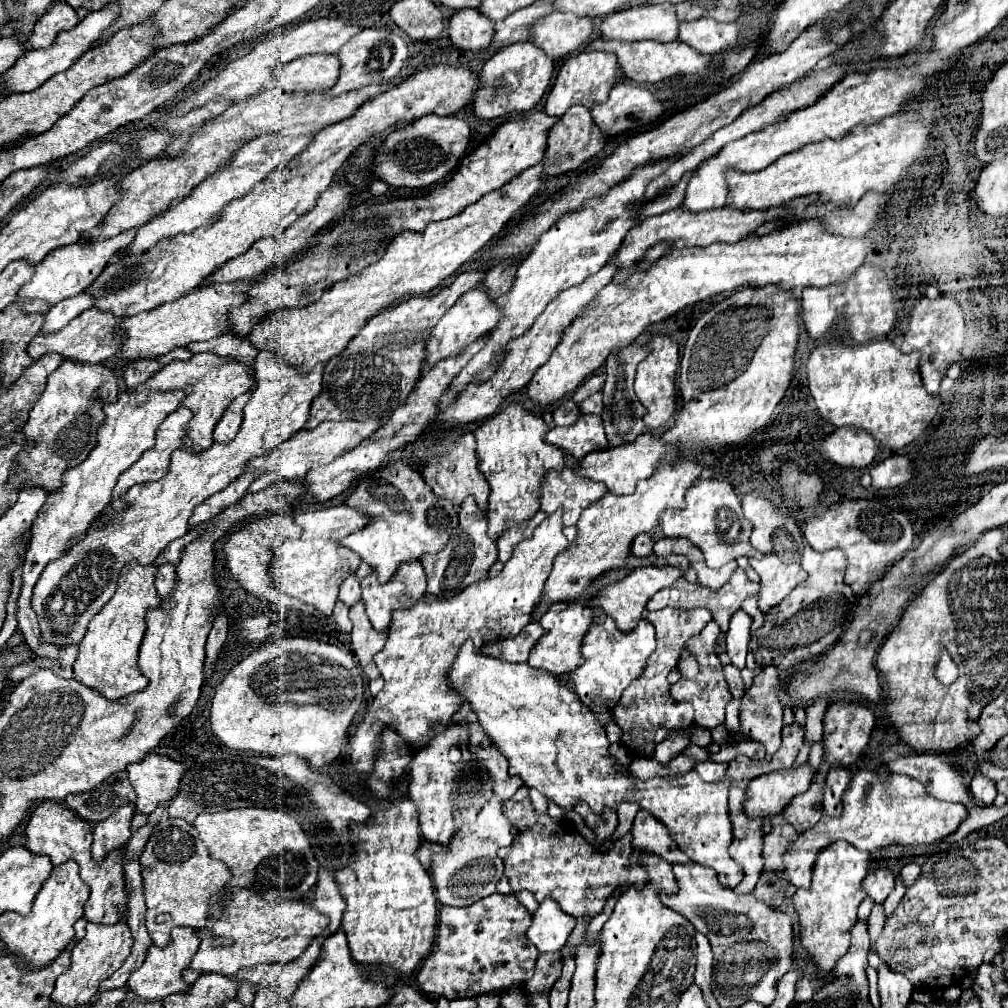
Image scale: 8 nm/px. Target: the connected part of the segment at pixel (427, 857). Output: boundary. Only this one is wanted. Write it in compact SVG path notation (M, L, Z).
M423 844L417 852L417 858L419 862L423 864L423 868L429 868L431 866L431 856L433 854L439 854L439 852L447 852L447 846L441 846L441 844Z

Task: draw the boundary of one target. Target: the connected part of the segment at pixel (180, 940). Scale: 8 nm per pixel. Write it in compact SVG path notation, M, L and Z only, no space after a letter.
M173 928L171 932L173 940L169 946L165 948L159 948L155 944L151 944L151 948L147 948L147 956L145 956L145 962L139 970L131 972L129 980L127 980L127 988L137 996L137 998L143 998L143 1000L149 1000L149 1002L155 1002L155 1000L163 1000L165 996L169 994L175 994L175 992L185 992L189 988L189 984L181 978L181 972L189 966L193 954L199 950L199 938L195 936L195 930L193 928Z

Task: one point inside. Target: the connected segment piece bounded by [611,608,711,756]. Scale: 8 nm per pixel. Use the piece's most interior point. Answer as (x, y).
(646, 712)

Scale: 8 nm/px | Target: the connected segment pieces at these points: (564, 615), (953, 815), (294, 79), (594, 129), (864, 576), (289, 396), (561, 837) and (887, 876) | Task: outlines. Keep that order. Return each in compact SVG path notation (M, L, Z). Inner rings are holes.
M579 600L551 604L539 620L539 624L545 628L545 634L539 638L539 642L531 650L527 664L531 668L543 668L543 670L549 670L553 674L563 674L563 672L575 670L583 662L581 644L583 644L583 638L585 638L589 626L593 624L593 618L595 618L593 610Z
M859 770L849 788L843 794L843 812L841 816L823 816L813 828L803 830L797 840L783 854L785 868L775 872L779 880L787 880L797 888L809 888L811 872L815 864L815 856L819 848L835 840L847 840L859 850L873 852L891 844L931 844L941 840L957 830L957 826L965 820L967 808L963 804L941 802L935 796L927 794L925 786L909 776L889 774L887 782L875 770Z
M311 54L275 70L283 92L329 90L339 78L339 58L335 54Z
M571 106L555 124L555 128L551 128L549 132L549 140L547 140L547 152L545 152L545 172L549 176L559 176L563 172L569 170L577 170L581 164L585 164L587 160L591 160L593 156L597 156L601 152L601 148L609 142L609 136L601 132L601 128L593 122L591 118L591 110L585 106Z
M847 500L831 504L821 514L813 514L805 520L803 536L813 550L841 548L847 558L845 584L853 588L855 594L865 592L875 580L883 578L889 568L901 560L913 542L913 528L905 514L897 510L881 512L875 502L869 500Z
M261 350L255 358L255 380L257 380L257 388L251 396L251 400L245 404L243 408L243 422L241 428L237 432L237 436L227 442L227 444L219 444L213 442L207 450L175 450L171 456L171 464L169 464L169 472L167 476L163 476L157 482L145 482L145 484L135 484L131 490L125 492L125 496L121 500L127 500L127 508L115 510L107 504L107 508L103 508L101 516L91 524L87 536L75 546L71 548L65 556L51 560L45 570L39 576L39 582L33 588L33 610L37 614L39 626L43 630L43 640L49 644L55 644L57 648L61 646L71 646L71 644L79 644L87 632L87 624L89 620L99 614L99 610L111 600L111 596L117 590L117 578L123 570L123 566L131 560L139 560L141 564L151 564L155 562L155 558L177 538L183 538L189 526L189 518L193 516L193 510L197 504L201 504L205 498L209 498L211 494L227 488L235 478L241 476L243 468L259 456L265 456L267 452L271 452L271 448L277 448L279 444L283 444L291 434L299 432L307 418L309 418L309 406L313 402L315 396L319 396L321 392L321 380L323 380L323 366L325 364L317 364L313 370L309 372L299 372L293 366L281 362L279 356L275 356L275 352L271 350Z
M521 786L515 796L505 802L505 808L511 822L519 828L515 844L499 850L499 858L505 864L505 876L509 878L513 892L529 890L535 894L537 902L551 896L555 902L559 902L563 912L571 914L573 918L585 914L593 918L603 910L605 900L617 886L623 890L631 884L641 888L647 882L641 862L633 866L629 862L629 854L633 852L631 831L619 838L607 854L601 854L599 850L591 848L575 828L571 830L571 824L555 820L549 814L537 814L529 800L529 788Z
M887 868L873 870L865 880L863 880L863 892L867 892L869 898L873 898L875 904L883 904L885 898L893 892L895 876Z

